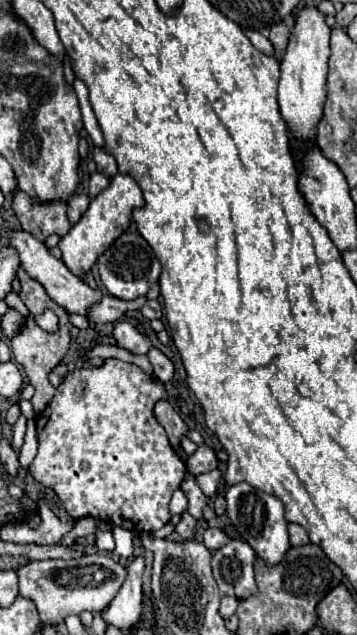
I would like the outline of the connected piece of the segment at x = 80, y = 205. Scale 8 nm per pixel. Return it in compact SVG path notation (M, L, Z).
M74 195L70 201L68 201L68 219L70 219L70 223L76 223L80 217L82 217L82 213L88 209L88 205L90 205L90 199L88 199L88 195Z

